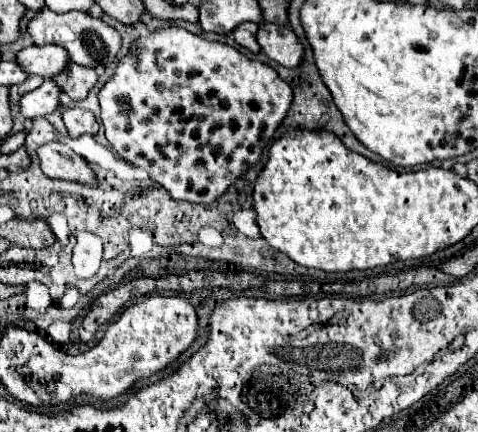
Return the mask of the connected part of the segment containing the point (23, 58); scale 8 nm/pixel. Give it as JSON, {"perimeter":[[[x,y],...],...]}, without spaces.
{"perimeter":[[[43,45],[43,47],[25,47],[17,53],[17,63],[27,75],[41,75],[41,77],[53,77],[61,73],[67,63],[67,51],[59,45]]]}

